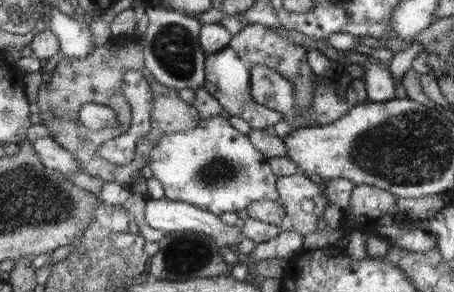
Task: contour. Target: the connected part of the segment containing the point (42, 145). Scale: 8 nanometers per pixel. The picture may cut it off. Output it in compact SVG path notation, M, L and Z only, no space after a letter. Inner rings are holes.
M52 136L38 138L32 146L45 167L59 170L62 174L82 169L79 160Z

